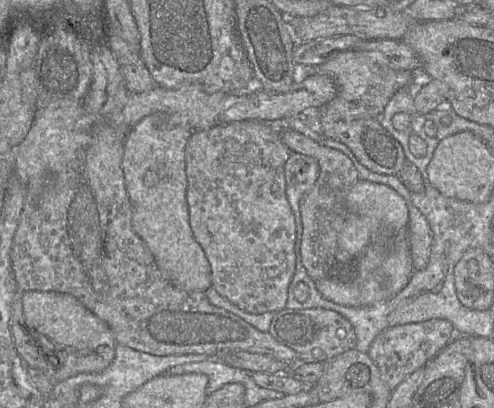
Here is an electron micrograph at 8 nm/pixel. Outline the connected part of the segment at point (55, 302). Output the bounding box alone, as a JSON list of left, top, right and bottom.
[22,291,117,383]

